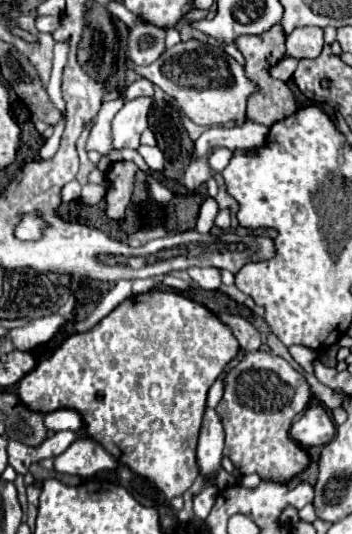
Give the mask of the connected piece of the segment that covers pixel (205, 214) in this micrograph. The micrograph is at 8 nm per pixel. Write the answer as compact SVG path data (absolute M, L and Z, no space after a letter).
M207 197L205 203L201 205L201 211L199 211L199 219L197 219L197 231L199 233L209 233L211 227L213 227L213 221L219 213L219 203L213 199L213 197Z

